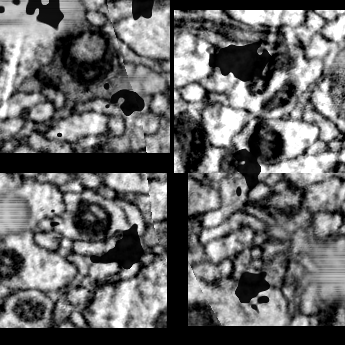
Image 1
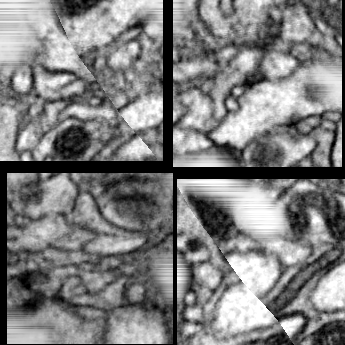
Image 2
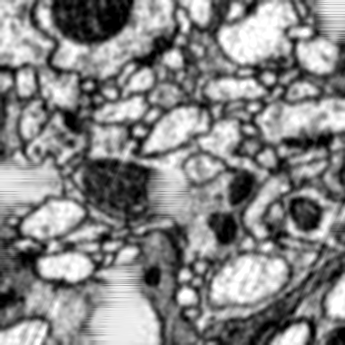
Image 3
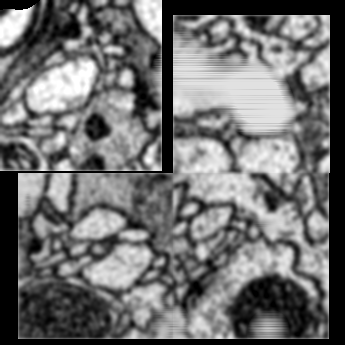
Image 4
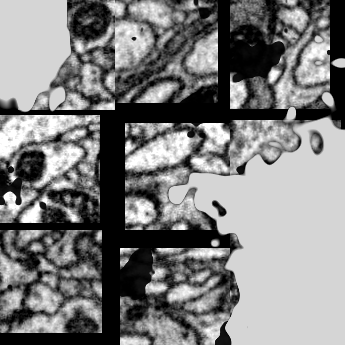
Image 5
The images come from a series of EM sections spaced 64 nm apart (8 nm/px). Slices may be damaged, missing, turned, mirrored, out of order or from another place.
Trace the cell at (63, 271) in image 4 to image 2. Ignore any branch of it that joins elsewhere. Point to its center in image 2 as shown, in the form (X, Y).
(81, 236)

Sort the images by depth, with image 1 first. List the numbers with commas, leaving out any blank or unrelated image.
1, 5, 2, 3, 4

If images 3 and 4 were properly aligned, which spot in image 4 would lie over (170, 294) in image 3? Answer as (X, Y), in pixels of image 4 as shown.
(139, 51)

